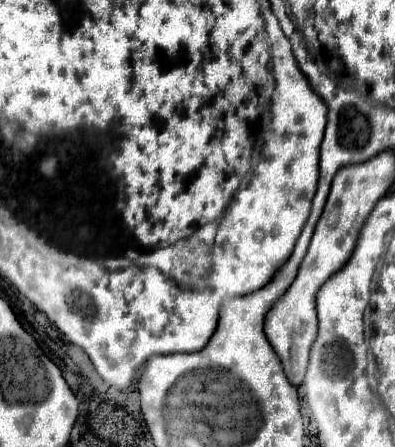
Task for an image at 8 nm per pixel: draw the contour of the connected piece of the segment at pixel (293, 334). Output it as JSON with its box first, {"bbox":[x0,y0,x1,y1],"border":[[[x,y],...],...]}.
{"bbox":[265,207,373,385],"border":[[[325,207],[323,215],[315,227],[311,245],[307,249],[307,255],[303,259],[303,263],[299,265],[297,277],[291,283],[291,287],[287,289],[287,293],[283,293],[279,297],[277,303],[273,303],[273,307],[267,311],[265,315],[265,335],[269,339],[269,343],[273,345],[275,353],[279,355],[285,375],[293,385],[301,385],[305,371],[307,371],[307,361],[309,361],[309,349],[313,345],[313,341],[317,339],[317,311],[315,311],[315,295],[321,289],[321,285],[335,275],[351,257],[359,231],[365,225],[369,213],[373,211],[373,207]]]}

